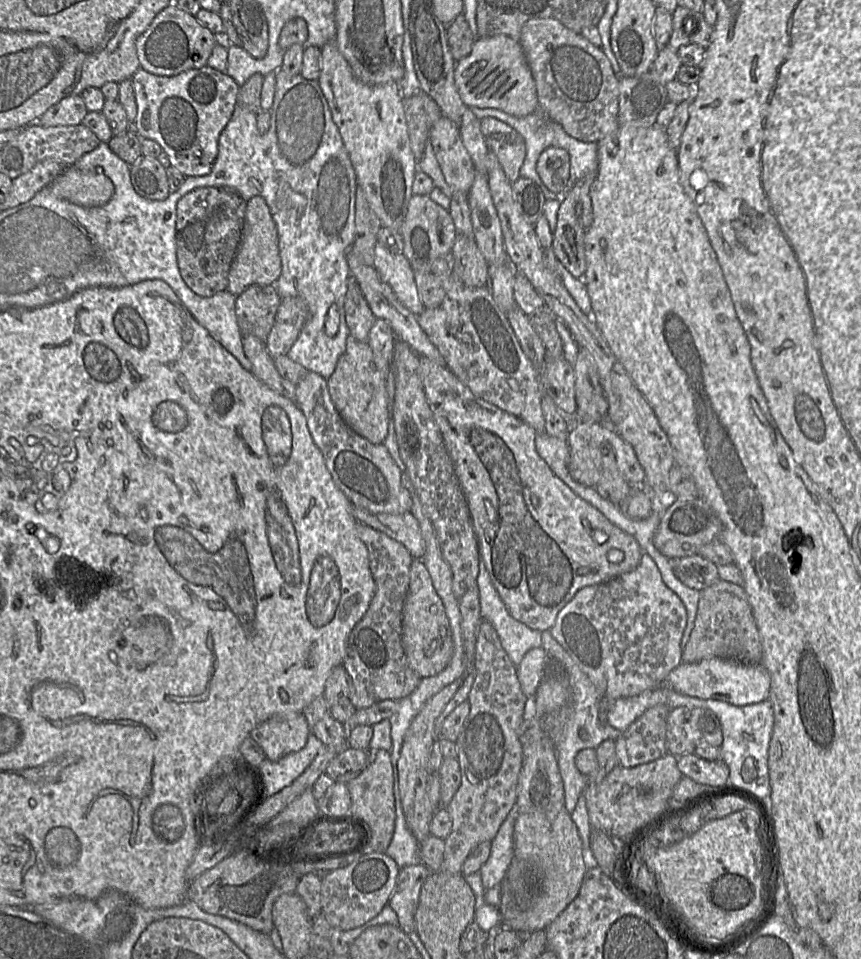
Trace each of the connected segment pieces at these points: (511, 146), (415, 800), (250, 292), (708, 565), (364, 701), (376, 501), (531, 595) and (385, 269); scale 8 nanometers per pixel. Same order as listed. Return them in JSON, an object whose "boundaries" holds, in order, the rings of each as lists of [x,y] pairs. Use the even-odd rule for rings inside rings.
{"boundaries":[[[[494,117],[481,119],[481,132],[507,178],[511,183],[520,177],[520,168],[526,157],[523,136],[514,128]]],[[[464,675],[440,690],[422,707],[409,725],[402,743],[400,757],[397,762],[401,806],[407,826],[419,844],[430,835],[429,825],[435,812],[426,794],[428,761],[432,746],[437,740],[434,733],[435,720],[446,704],[453,698],[463,680]]],[[[251,285],[236,297],[235,313],[242,335],[267,339],[282,298],[273,285]]],[[[699,553],[673,559],[673,567],[675,575],[683,584],[698,591],[719,579],[716,564]]],[[[356,521],[355,532],[367,548],[369,567],[376,584],[368,610],[348,637],[342,663],[352,679],[351,701],[358,710],[387,699],[399,701],[410,695],[422,678],[410,667],[401,639],[413,557],[403,544],[363,523]]],[[[308,371],[295,387],[295,403],[305,415],[311,437],[321,451],[334,483],[352,506],[372,514],[410,512],[411,494],[401,482],[402,471],[383,443],[372,444],[345,424],[331,400],[327,380]]],[[[420,357],[418,374],[466,498],[480,559],[514,619],[541,632],[550,630],[559,611],[581,588],[607,582],[639,565],[643,551],[635,537],[614,525],[553,473],[536,451],[538,432],[518,417],[475,396],[446,366]]],[[[377,243],[373,267],[406,309],[415,315],[422,313],[425,307],[415,284],[414,270],[404,254],[393,253]]]]}

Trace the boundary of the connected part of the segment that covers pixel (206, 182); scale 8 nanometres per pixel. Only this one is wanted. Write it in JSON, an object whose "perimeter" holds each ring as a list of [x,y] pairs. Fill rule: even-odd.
{"perimeter":[[[283,69],[275,71],[275,77],[276,89],[274,102],[269,110],[269,130],[261,134],[257,128],[258,113],[236,104],[231,119],[219,136],[218,155],[211,172],[200,179],[193,179],[193,182],[189,180],[179,191],[182,195],[196,188],[212,186],[249,190],[252,177],[262,183],[267,182],[263,185],[261,197],[265,199],[273,220],[279,219],[279,213],[284,220],[282,227],[277,228],[282,267],[278,278],[284,275],[284,282],[292,282],[293,278],[295,279],[295,263],[308,259],[313,252],[313,249],[299,250],[299,245],[330,244],[333,240],[338,240],[337,237],[329,237],[320,222],[334,222],[345,215],[344,218],[350,218],[351,225],[353,176],[355,184],[357,177],[349,161],[349,165],[344,168],[349,183],[339,185],[337,181],[331,163],[335,160],[350,160],[350,157],[317,80],[308,80],[300,74],[290,74]],[[335,202],[343,202],[346,208],[316,208],[312,217],[305,217],[308,205],[333,205]]]}

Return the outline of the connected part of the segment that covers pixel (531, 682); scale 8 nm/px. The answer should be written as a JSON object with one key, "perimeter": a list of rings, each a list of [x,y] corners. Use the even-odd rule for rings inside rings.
{"perimeter":[[[541,647],[530,649],[522,658],[517,671],[523,694],[534,698],[541,681],[547,675],[548,653]]]}

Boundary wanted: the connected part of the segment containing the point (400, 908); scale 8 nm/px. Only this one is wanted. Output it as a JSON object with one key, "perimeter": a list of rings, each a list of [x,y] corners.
{"perimeter":[[[423,864],[410,865],[399,870],[395,889],[388,905],[398,917],[398,926],[408,935],[415,931],[415,912],[421,888],[431,871]]]}

